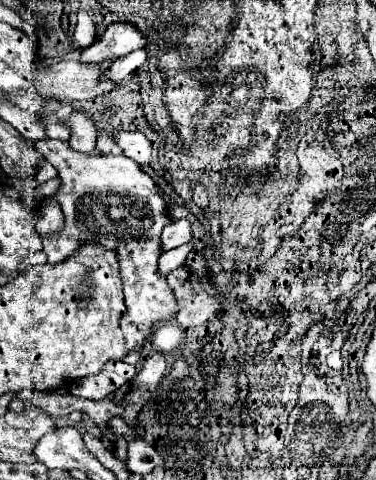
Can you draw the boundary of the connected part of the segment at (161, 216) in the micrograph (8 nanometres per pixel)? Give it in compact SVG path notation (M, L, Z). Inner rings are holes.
M47 139L35 143L43 157L57 167L61 185L49 199L55 201L65 217L59 233L41 235L47 263L63 263L85 243L99 243L119 257L119 273L125 295L125 315L121 329L129 351L141 351L151 335L151 327L159 321L169 321L177 313L177 301L167 279L159 275L161 231L171 221L167 201L161 197L153 179L125 155L87 155L71 149L67 143Z

